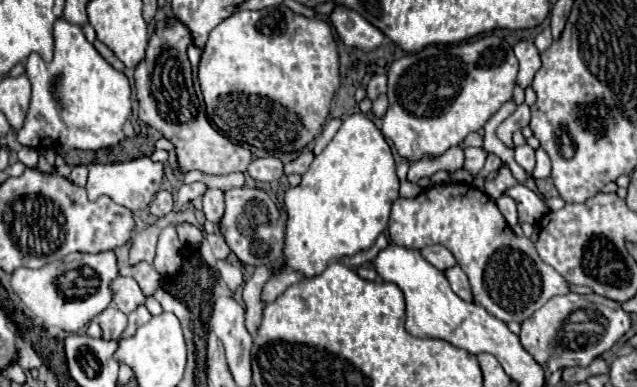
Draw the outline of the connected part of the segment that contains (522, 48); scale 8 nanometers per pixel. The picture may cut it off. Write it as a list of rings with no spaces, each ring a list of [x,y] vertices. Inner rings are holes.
[[[518,42],[514,46],[514,54],[520,62],[520,70],[516,76],[516,84],[522,88],[528,88],[532,84],[534,74],[540,68],[540,54],[536,52],[536,46],[532,42]]]

